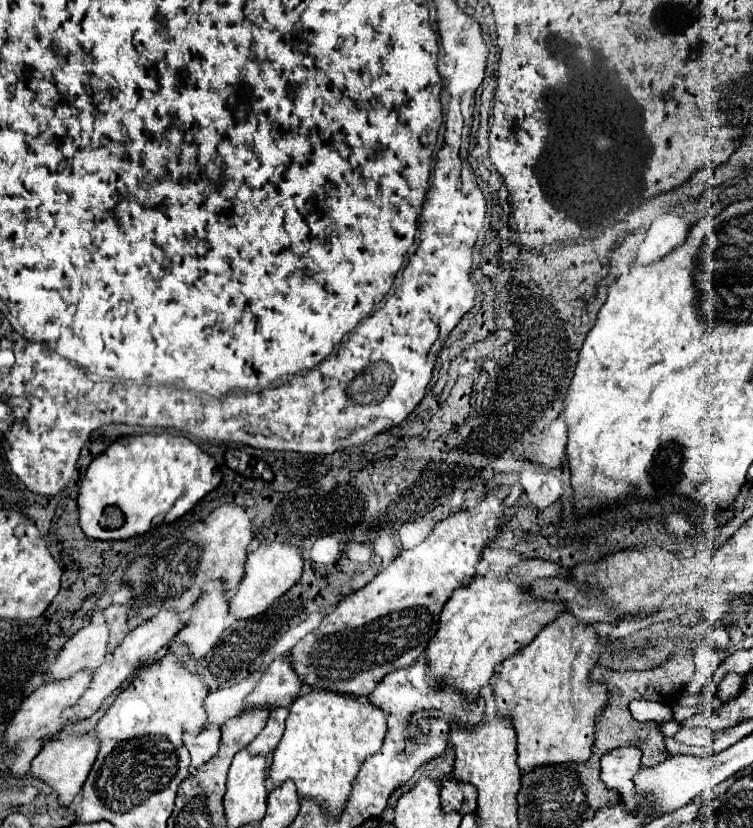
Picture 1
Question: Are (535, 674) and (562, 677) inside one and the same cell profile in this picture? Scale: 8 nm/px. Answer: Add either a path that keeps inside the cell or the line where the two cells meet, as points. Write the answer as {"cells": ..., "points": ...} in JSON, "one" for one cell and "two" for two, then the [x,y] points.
{"cells":"one","points":[[548,680]]}

